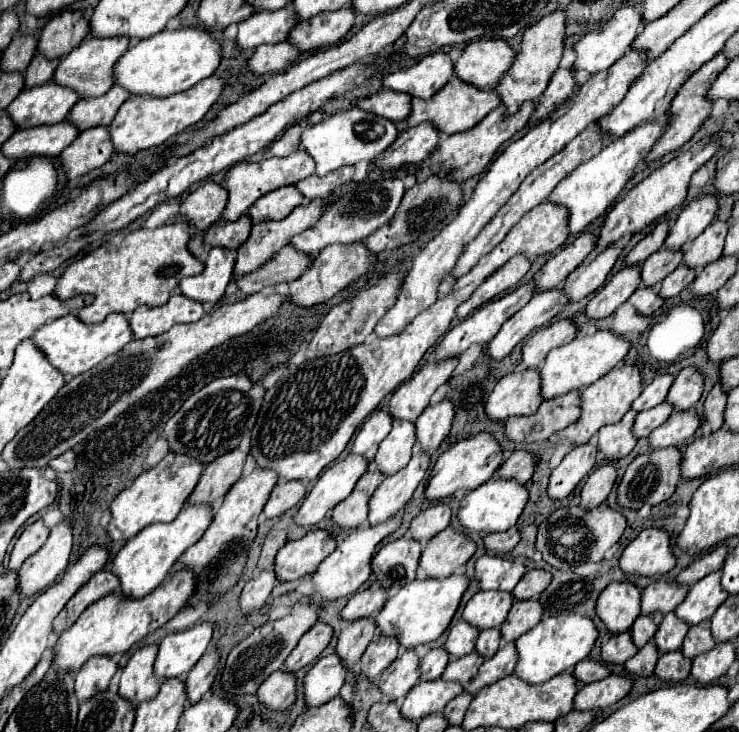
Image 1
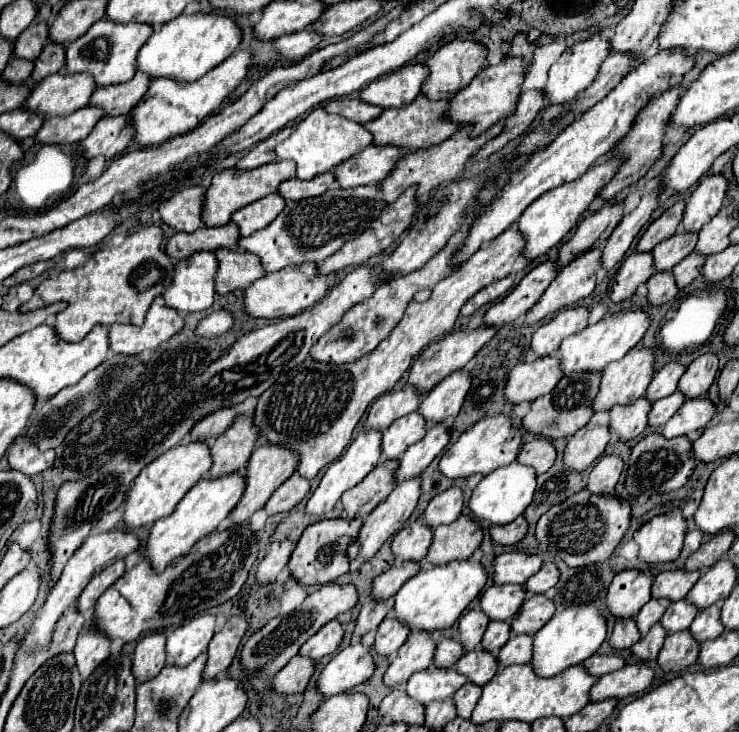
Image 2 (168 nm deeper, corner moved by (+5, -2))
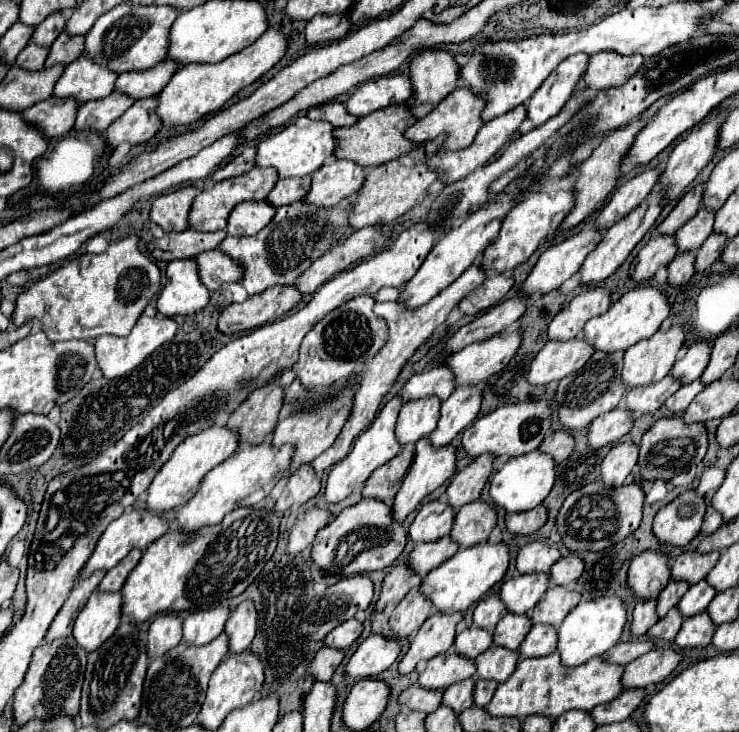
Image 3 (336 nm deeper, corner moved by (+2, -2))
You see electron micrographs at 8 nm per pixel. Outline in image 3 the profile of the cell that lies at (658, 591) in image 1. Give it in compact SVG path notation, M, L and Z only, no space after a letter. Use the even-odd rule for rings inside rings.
M684 551L672 563L672 579L686 579L690 585L694 585L712 571L718 557L718 551L710 551L706 555L700 555L698 551Z

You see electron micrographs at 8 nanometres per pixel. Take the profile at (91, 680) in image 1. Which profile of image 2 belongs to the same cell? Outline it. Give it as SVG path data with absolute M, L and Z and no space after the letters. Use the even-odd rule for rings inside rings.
M89 625L83 627L73 649L81 679L87 679L105 659L109 659L109 645L111 641L103 639L103 635L99 635L95 629L91 629Z

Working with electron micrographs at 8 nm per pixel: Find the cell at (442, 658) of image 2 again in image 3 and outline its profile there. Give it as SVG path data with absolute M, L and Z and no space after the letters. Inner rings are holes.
M470 627L456 635L454 649L456 649L456 653L460 653L468 659L476 659L482 651L486 651L492 645L492 641L494 641L494 635L490 631Z

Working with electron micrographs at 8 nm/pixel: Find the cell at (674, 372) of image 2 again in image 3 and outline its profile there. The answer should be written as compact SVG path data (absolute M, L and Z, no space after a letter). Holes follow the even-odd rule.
M696 341L692 347L688 347L686 355L674 363L672 375L682 385L698 379L710 361L710 353L712 353L712 341Z

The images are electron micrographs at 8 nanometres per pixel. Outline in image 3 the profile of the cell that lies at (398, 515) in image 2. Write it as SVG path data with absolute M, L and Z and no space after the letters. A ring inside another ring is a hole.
M422 437L418 443L416 443L416 455L414 455L414 463L394 499L394 519L400 519L404 521L408 513L412 513L418 503L430 495L436 487L440 487L444 481L448 481L456 471L456 447L452 443L444 445L444 447L432 447L430 445L430 437Z

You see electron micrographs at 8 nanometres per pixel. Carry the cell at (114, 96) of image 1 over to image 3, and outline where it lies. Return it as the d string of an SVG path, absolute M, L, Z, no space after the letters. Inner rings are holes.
M166 59L146 71L130 71L118 77L116 91L128 93L134 99L154 97L162 91L162 87L166 87L166 83L170 81L170 77L176 73L178 67L180 65L174 59Z

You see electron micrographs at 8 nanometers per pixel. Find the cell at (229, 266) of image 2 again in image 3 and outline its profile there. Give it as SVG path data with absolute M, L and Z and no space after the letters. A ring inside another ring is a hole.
M206 251L194 257L200 281L208 287L208 291L220 289L222 283L236 283L238 281L238 263L226 259L220 251Z

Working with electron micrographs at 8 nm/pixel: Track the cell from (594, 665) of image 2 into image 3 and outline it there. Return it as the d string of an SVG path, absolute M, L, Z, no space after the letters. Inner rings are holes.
M628 641L628 643L618 643L606 655L602 655L608 663L618 663L618 665L628 665L640 655L648 653L654 647L654 641Z

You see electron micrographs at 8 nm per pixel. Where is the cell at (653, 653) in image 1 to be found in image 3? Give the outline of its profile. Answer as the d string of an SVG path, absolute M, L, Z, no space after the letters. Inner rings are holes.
M672 607L670 613L666 617L662 617L656 625L652 625L646 635L654 641L674 641L676 633L680 631L682 621L684 621L684 615L680 613L680 609Z

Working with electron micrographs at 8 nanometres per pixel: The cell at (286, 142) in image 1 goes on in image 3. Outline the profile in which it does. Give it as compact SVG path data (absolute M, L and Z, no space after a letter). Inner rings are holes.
M242 147L224 167L218 167L212 173L212 181L222 181L222 179L232 179L238 175L244 175L246 171L254 169L254 147Z

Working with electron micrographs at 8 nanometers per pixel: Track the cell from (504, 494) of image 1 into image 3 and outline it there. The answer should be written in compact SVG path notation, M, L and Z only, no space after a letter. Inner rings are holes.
M536 449L532 453L512 457L500 471L494 473L490 481L490 497L496 507L504 507L508 513L518 513L538 507L552 491L554 481L556 481L556 461L552 459L552 455Z

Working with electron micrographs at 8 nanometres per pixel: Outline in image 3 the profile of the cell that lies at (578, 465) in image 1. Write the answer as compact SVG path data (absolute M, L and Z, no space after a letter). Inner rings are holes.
M622 407L622 409L608 411L606 415L600 415L592 421L588 441L594 449L600 449L612 443L614 439L620 441L632 429L632 425L634 425L634 413L630 413L630 409L626 411Z

